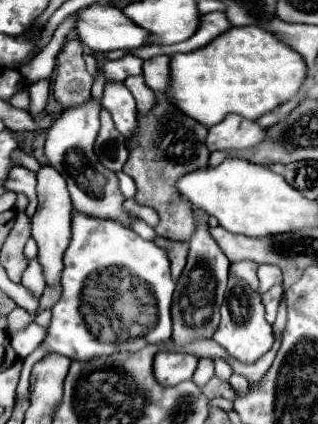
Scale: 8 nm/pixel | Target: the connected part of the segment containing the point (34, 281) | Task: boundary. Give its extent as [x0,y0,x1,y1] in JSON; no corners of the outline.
[23,260,45,296]

